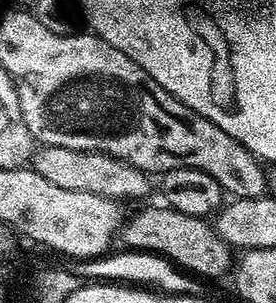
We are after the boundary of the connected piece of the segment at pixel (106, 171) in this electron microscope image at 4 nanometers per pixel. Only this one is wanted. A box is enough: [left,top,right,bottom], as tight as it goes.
[30,145,149,203]

